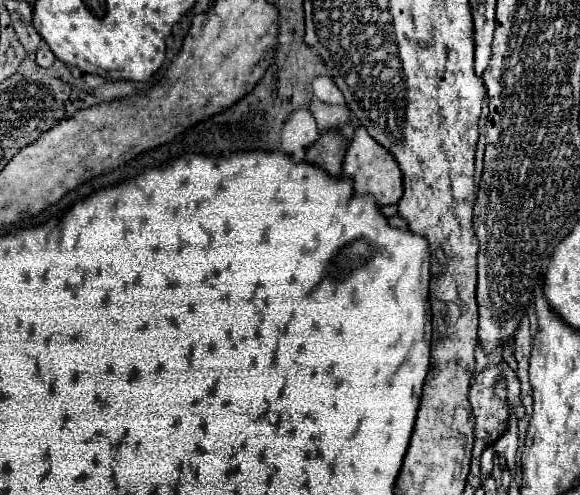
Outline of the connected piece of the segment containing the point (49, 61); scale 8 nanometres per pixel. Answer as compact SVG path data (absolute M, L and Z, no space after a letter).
M43 42L41 46L39 46L39 50L35 52L35 62L39 64L39 66L43 66L43 68L49 68L49 66L53 66L53 62L55 62L55 56L53 56L53 52L49 50L49 46Z

